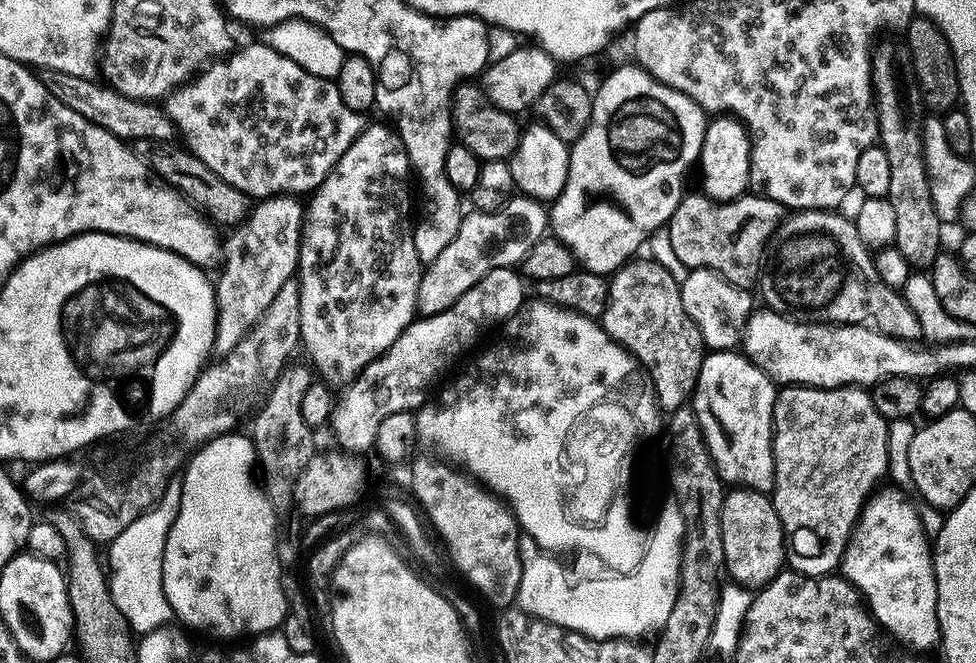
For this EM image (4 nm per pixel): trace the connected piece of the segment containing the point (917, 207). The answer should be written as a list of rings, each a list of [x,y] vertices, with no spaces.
[[[919,154],[897,156],[890,162],[890,190],[887,200],[894,206],[897,232],[894,247],[906,258],[914,270],[931,269],[937,256],[941,255],[940,228],[942,221],[934,210],[934,202],[928,185],[928,170]]]

